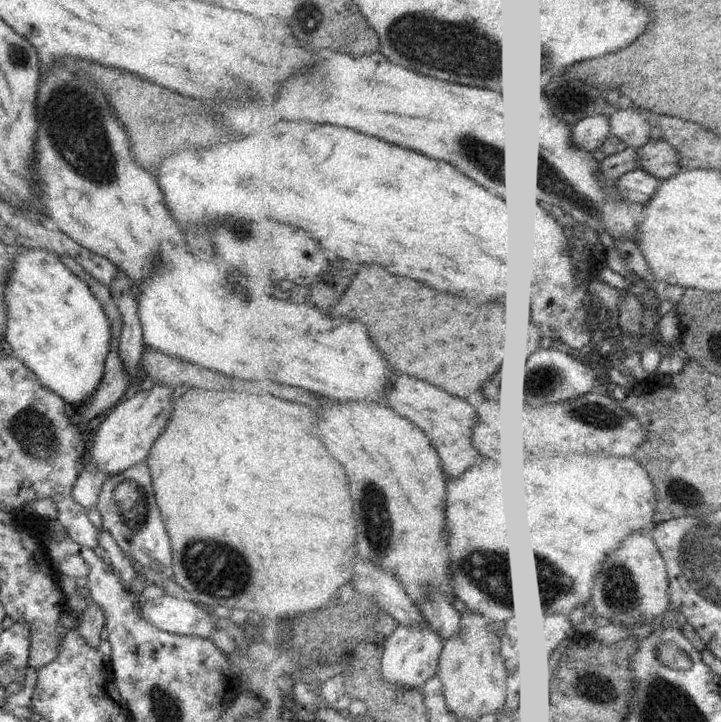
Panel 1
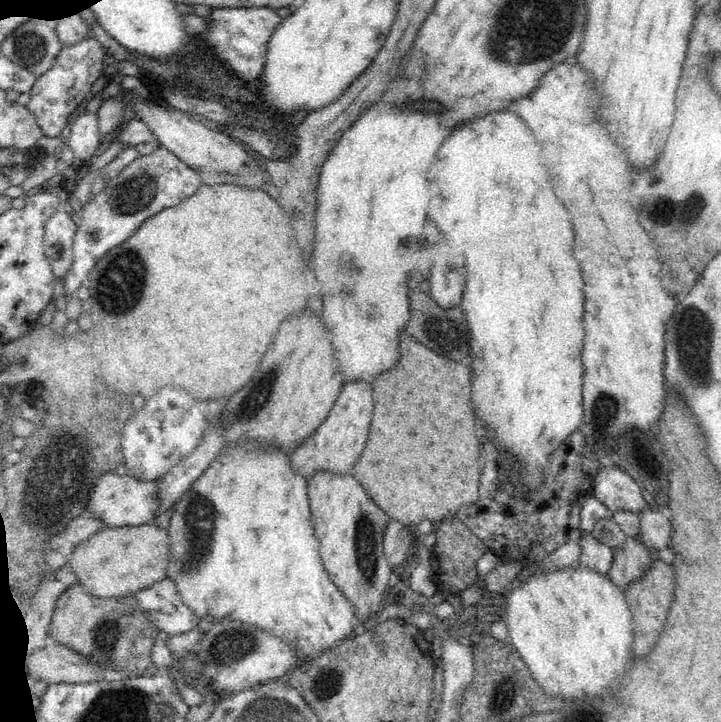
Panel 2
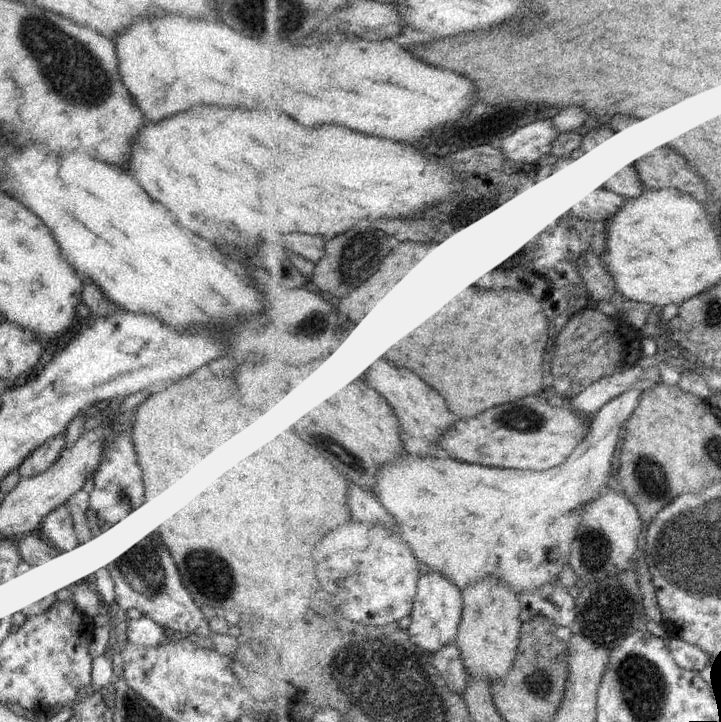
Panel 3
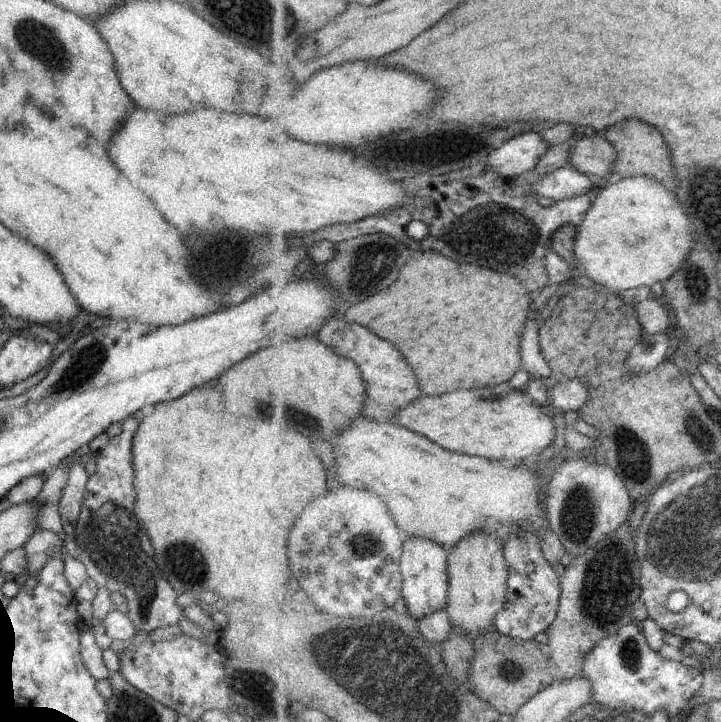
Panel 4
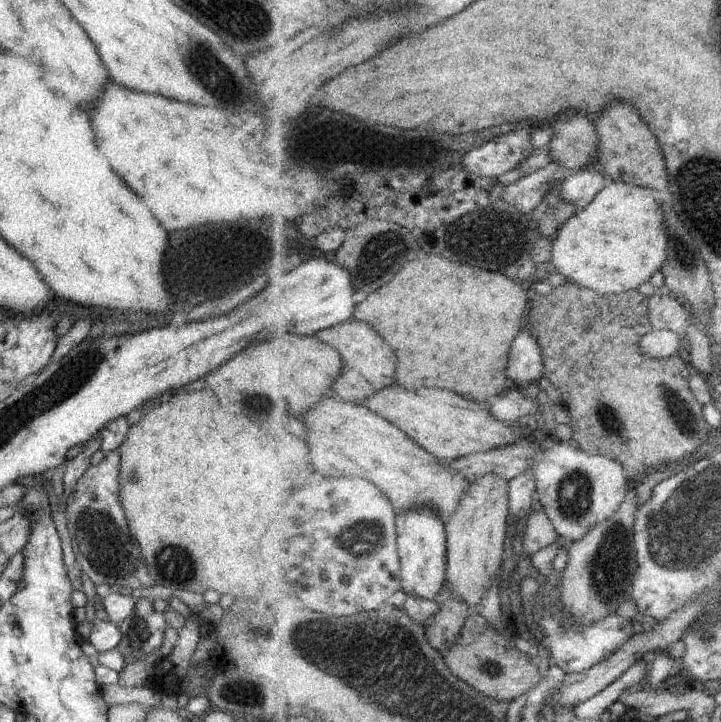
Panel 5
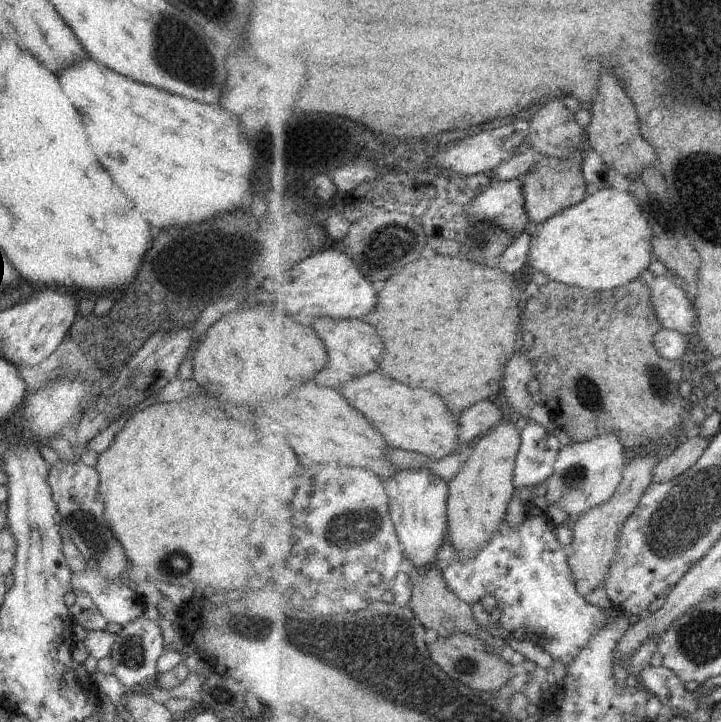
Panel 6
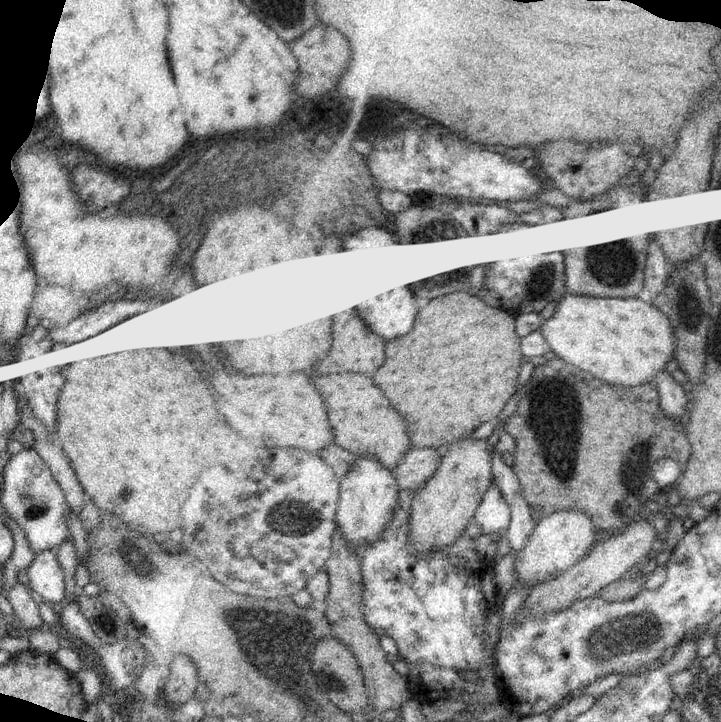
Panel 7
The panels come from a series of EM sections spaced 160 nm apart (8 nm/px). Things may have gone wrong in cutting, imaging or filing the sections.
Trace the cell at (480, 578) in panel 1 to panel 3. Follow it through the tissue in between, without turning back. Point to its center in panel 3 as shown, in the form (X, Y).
(476, 523)

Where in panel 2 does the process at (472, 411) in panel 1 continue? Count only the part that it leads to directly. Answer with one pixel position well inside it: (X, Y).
(336, 449)

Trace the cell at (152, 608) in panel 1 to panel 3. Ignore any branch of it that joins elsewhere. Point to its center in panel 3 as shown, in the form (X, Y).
(144, 632)

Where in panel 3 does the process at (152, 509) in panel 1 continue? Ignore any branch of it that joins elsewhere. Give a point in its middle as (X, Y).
(144, 577)

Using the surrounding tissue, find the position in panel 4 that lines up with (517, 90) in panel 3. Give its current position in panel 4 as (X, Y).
(522, 97)

